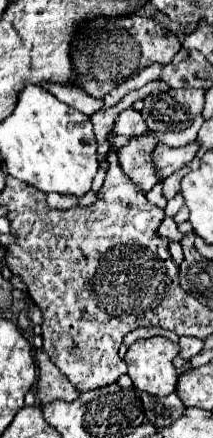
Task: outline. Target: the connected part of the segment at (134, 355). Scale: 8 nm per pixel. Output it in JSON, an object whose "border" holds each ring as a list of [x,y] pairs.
{"border":[[[166,337],[140,339],[128,347],[124,363],[128,365],[128,377],[142,393],[160,397],[176,391],[178,373],[172,359],[178,355],[178,343]]]}

